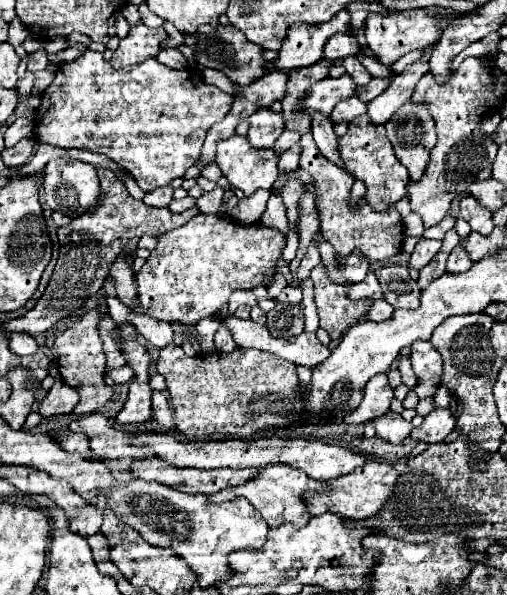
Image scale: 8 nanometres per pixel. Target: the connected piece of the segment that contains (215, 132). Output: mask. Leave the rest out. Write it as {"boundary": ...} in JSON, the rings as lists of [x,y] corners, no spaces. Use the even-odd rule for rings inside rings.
{"boundary":[[[269,71],[267,75],[259,77],[259,79],[257,79],[257,81],[253,81],[251,85],[243,87],[243,89],[241,89],[241,93],[239,93],[239,95],[235,95],[235,103],[233,103],[231,111],[227,113],[227,117],[225,117],[221,123],[217,123],[215,127],[211,127],[211,131],[207,133],[207,139],[205,139],[205,145],[203,145],[201,157],[199,157],[199,161],[197,161],[197,163],[195,163],[195,165],[193,165],[193,167],[185,173],[185,179],[199,179],[199,177],[201,177],[201,171],[205,169],[205,165],[209,165],[209,163],[213,163],[213,161],[215,161],[217,141],[219,141],[219,139],[229,139],[231,135],[235,135],[235,127],[237,127],[237,123],[239,123],[241,119],[251,117],[251,115],[255,113],[255,109],[271,107],[275,101],[281,101],[281,99],[285,97],[285,91],[287,91],[287,81],[289,81],[289,77],[287,77],[287,73],[285,73],[285,71]]]}

